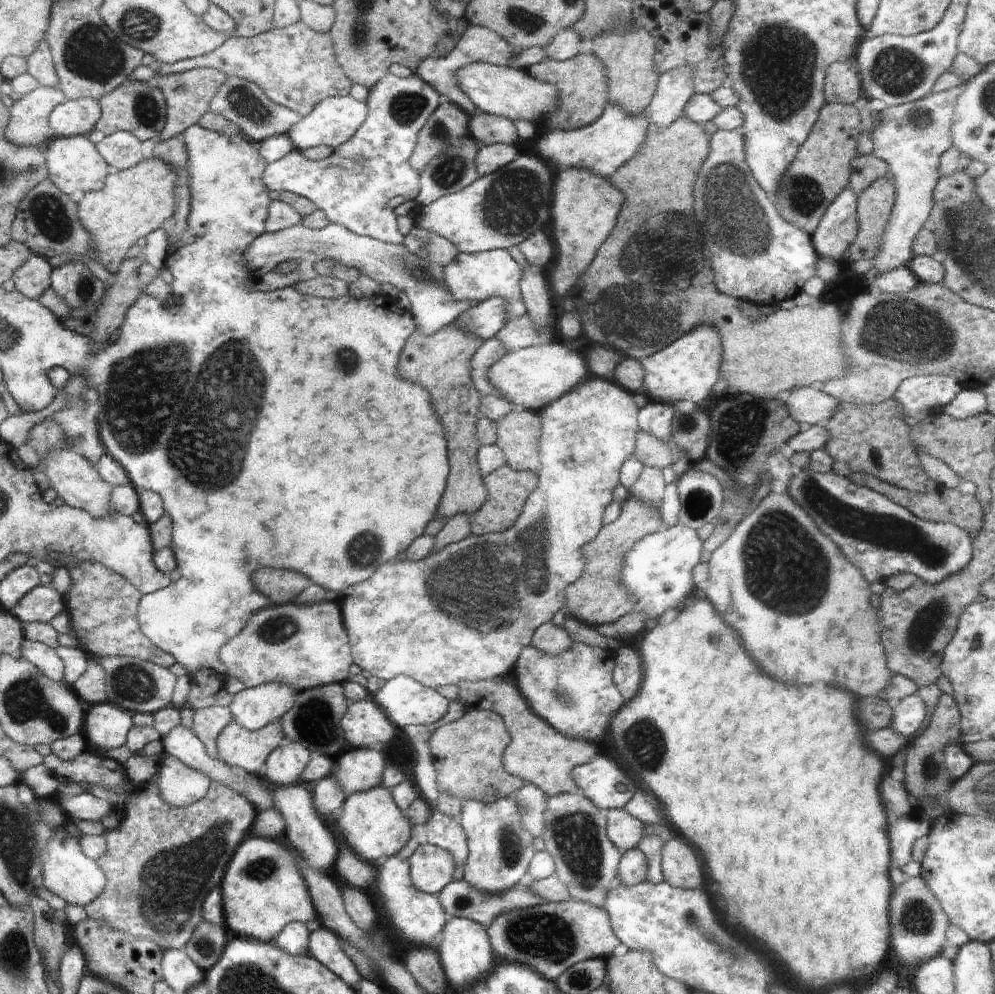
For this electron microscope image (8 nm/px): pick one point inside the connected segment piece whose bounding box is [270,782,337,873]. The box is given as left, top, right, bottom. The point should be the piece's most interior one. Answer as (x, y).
(307, 831)

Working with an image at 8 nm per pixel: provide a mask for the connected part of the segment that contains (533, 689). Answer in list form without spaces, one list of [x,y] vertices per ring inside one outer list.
[[[572,640],[568,650],[557,655],[528,645],[515,662],[513,675],[521,695],[532,704],[532,710],[566,738],[594,742],[600,747],[611,718],[624,704],[613,681],[617,651],[592,647]]]

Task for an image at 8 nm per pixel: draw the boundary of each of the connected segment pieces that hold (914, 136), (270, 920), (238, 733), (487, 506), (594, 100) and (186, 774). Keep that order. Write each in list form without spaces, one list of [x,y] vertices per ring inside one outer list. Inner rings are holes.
[[[962,82],[947,91],[930,93],[918,102],[886,108],[884,122],[872,134],[873,152],[889,166],[889,176],[895,184],[895,201],[891,217],[883,232],[881,249],[874,258],[875,267],[870,273],[890,272],[897,266],[908,264],[913,257],[911,246],[918,231],[927,225],[932,205],[933,192],[941,177],[939,163],[942,154],[953,146],[951,126],[956,99],[967,84]]]
[[[246,838],[233,854],[221,880],[225,926],[234,936],[272,941],[288,924],[317,919],[304,877],[296,870],[292,855],[266,838]]]
[[[281,719],[273,720],[251,731],[231,721],[217,736],[219,758],[229,767],[240,767],[251,775],[264,775],[268,755],[280,744],[290,742],[281,727]]]
[[[505,465],[494,472],[483,475],[482,478],[488,496],[486,502],[473,514],[471,532],[474,535],[503,533],[515,524],[528,495],[538,486],[537,475],[532,471],[515,471]]]
[[[576,55],[568,60],[546,59],[528,70],[532,76],[552,83],[559,90],[559,108],[550,126],[552,129],[577,129],[592,124],[603,112],[609,100],[607,72],[596,55]]]
[[[163,754],[159,766],[157,787],[161,797],[170,806],[190,806],[206,796],[211,783],[208,775],[187,767],[168,754]]]

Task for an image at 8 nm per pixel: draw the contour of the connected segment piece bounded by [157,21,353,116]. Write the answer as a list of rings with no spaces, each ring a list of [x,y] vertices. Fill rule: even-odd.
[[[302,21],[284,28],[276,27],[253,37],[230,37],[208,54],[157,64],[157,74],[171,75],[202,67],[212,67],[221,70],[227,77],[240,77],[256,83],[270,100],[302,116],[309,115],[321,100],[348,96],[353,88],[353,83],[338,64],[331,34],[316,32]]]

